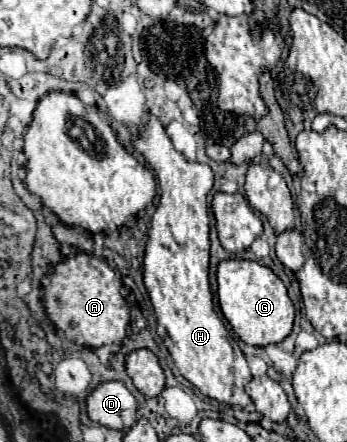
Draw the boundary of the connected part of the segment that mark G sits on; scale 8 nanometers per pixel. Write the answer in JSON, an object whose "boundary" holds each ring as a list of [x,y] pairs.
{"boundary":[[[239,258],[221,260],[217,266],[217,298],[225,320],[231,324],[233,332],[249,346],[277,344],[287,334],[291,334],[295,308],[287,296],[287,288],[271,268],[259,262]]]}

